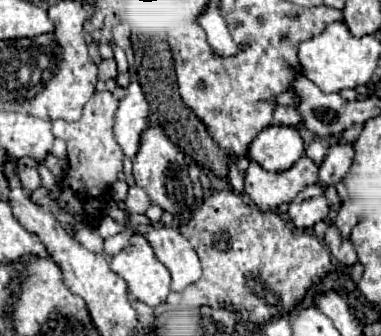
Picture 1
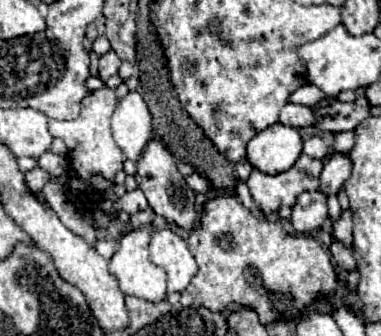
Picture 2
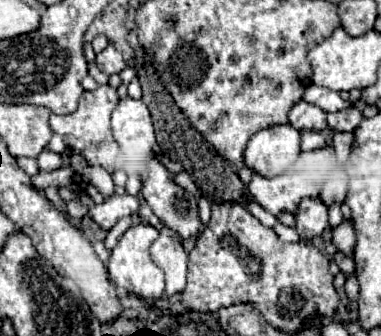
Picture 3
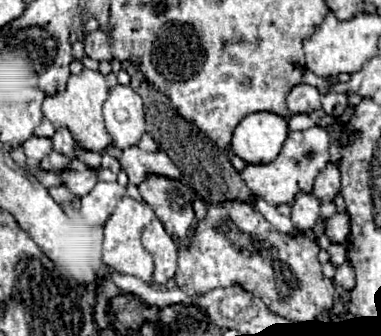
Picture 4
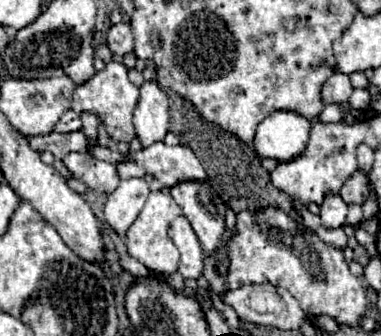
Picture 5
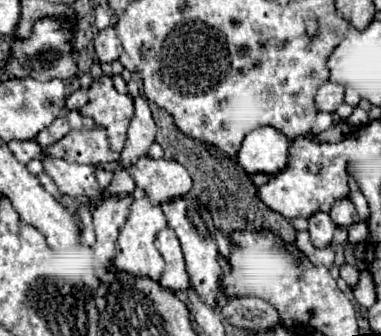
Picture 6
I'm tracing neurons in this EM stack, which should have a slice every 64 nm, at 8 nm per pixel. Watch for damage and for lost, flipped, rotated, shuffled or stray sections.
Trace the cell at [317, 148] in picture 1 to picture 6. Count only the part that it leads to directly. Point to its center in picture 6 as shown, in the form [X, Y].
[324, 122]

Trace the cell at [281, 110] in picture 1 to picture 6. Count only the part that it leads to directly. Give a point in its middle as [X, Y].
[330, 97]

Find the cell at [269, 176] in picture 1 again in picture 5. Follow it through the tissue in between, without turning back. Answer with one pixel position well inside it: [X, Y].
[329, 160]

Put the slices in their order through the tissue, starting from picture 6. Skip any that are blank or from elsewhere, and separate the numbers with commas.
6, 5, 4, 3, 2, 1

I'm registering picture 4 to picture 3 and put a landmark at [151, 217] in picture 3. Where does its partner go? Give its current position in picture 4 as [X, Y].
[143, 203]

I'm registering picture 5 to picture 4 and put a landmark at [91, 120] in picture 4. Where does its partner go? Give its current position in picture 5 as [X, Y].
[118, 117]

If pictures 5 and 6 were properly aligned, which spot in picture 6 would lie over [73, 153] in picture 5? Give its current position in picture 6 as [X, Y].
[61, 163]

